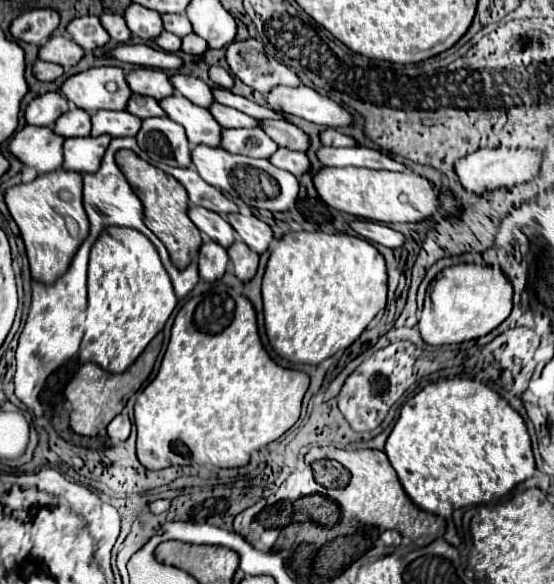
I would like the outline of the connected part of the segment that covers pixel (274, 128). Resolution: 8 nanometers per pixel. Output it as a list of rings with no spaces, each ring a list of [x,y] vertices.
[[[259,119],[259,129],[263,129],[279,147],[305,151],[309,145],[309,137],[283,119]]]

